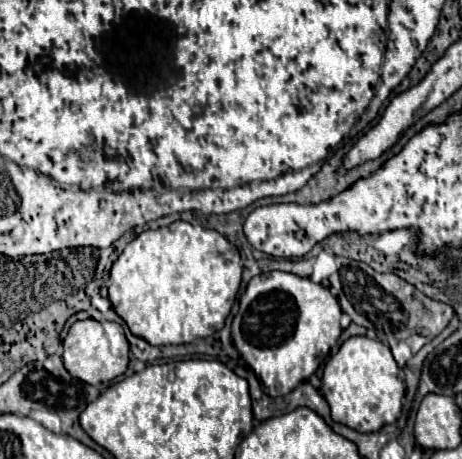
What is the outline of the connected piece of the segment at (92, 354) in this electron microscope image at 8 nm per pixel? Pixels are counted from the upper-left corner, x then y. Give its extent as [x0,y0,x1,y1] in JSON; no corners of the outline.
[63,318,129,387]

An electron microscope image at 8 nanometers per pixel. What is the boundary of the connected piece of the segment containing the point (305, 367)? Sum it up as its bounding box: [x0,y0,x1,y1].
[231,271,341,397]

